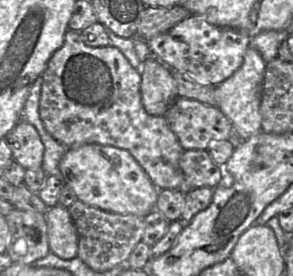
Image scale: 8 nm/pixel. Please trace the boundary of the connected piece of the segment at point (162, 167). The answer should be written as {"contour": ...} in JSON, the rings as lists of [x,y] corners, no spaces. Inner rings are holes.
{"contour":[[[68,28],[63,45],[52,54],[42,76],[39,113],[46,130],[54,139],[67,149],[96,143],[127,150],[158,190],[179,189],[183,183],[179,160],[185,150],[169,128],[165,116],[153,116],[144,109],[140,91],[141,74],[117,47],[110,44],[103,47],[88,46],[80,32]]]}

